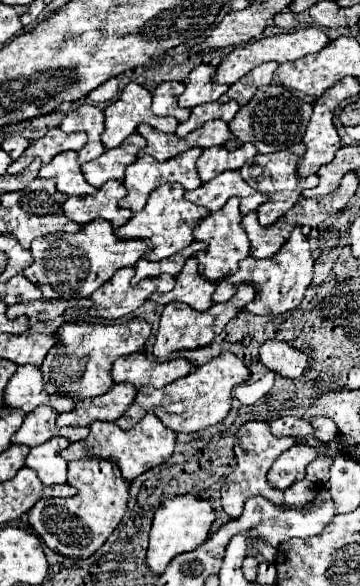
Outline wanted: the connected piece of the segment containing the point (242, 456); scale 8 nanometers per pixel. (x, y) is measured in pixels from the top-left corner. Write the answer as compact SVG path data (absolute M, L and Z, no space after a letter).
M246 422L240 426L240 430L236 432L236 440L234 440L234 454L236 454L236 468L230 476L226 476L224 484L222 484L222 508L224 512L230 516L230 518L238 518L242 514L242 508L244 508L244 502L252 496L264 496L266 500L274 502L276 506L284 506L284 494L280 490L272 490L268 486L268 480L266 480L266 474L270 470L270 466L274 464L274 460L286 452L290 446L298 444L298 442L304 442L312 448L316 448L318 456L330 456L330 450L328 450L328 444L320 442L318 438L310 436L310 438L274 438L270 434L270 426L266 422Z

